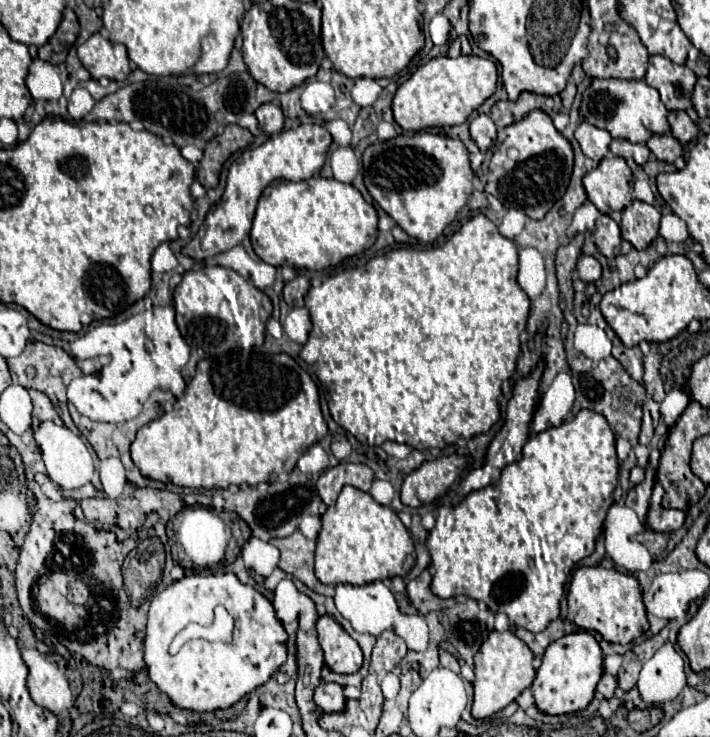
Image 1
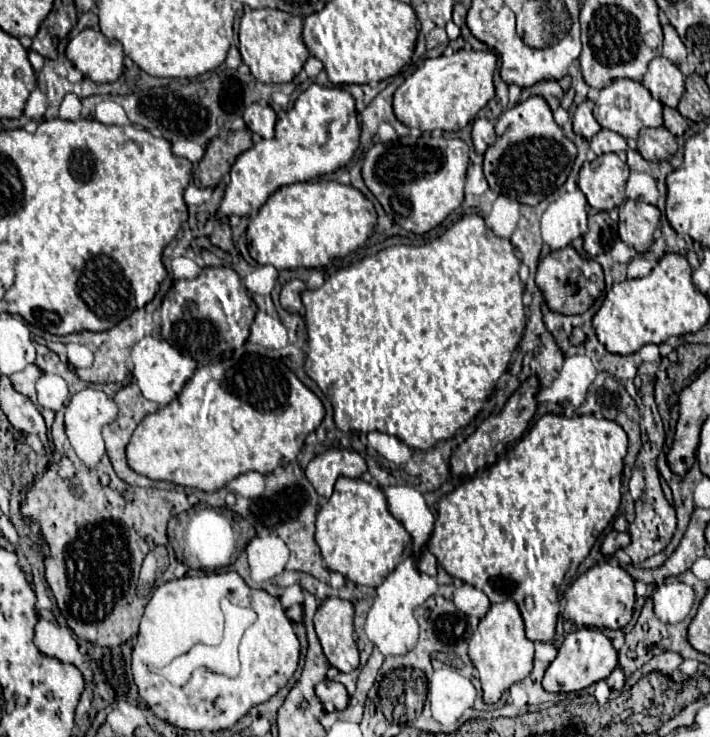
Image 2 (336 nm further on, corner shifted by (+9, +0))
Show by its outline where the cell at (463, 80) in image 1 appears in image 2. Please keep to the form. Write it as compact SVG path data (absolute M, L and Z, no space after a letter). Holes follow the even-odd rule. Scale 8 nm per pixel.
M457 50L451 56L429 58L419 66L393 96L393 112L407 128L457 132L465 128L473 116L493 98L493 72L497 56L493 52Z

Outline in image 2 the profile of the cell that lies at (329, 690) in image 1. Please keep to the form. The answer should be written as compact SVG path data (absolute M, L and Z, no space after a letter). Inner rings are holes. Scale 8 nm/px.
M323 680L323 682L319 682L319 684L315 686L315 694L317 694L317 698L319 698L323 704L333 706L335 710L343 710L343 708L347 708L349 694L347 694L345 686L339 684L339 682Z

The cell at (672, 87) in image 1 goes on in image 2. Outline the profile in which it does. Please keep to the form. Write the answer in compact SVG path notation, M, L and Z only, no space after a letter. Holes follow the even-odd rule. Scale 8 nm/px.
M657 56L655 60L651 60L647 74L643 76L643 86L649 88L649 92L657 100L661 100L661 104L675 108L679 98L685 92L683 80L685 78L683 78L681 70L673 62Z

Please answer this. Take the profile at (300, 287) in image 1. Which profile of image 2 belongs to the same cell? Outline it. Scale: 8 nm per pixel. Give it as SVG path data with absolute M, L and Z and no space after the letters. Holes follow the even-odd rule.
M289 280L283 290L281 290L281 306L287 310L287 312L301 312L303 310L303 304L301 304L301 292L305 290L305 282L301 280Z

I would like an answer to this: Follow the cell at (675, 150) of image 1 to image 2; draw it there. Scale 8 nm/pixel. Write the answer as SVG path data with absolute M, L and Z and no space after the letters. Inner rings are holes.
M643 128L637 150L645 160L669 160L677 152L677 140L667 128Z

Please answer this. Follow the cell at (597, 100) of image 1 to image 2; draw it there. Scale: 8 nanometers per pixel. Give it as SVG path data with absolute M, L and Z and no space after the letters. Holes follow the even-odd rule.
M613 80L609 86L601 88L599 90L599 98L595 102L595 114L599 110L601 104L607 104L613 108L613 114L611 116L619 116L619 118L599 118L599 124L603 128L609 128L617 134L621 134L623 138L631 138L635 140L639 130L649 126L649 128L659 128L663 126L663 116L661 116L661 110L663 110L663 104L659 104L659 100L655 100L651 96L651 92L641 84L641 82L633 82L633 80Z

